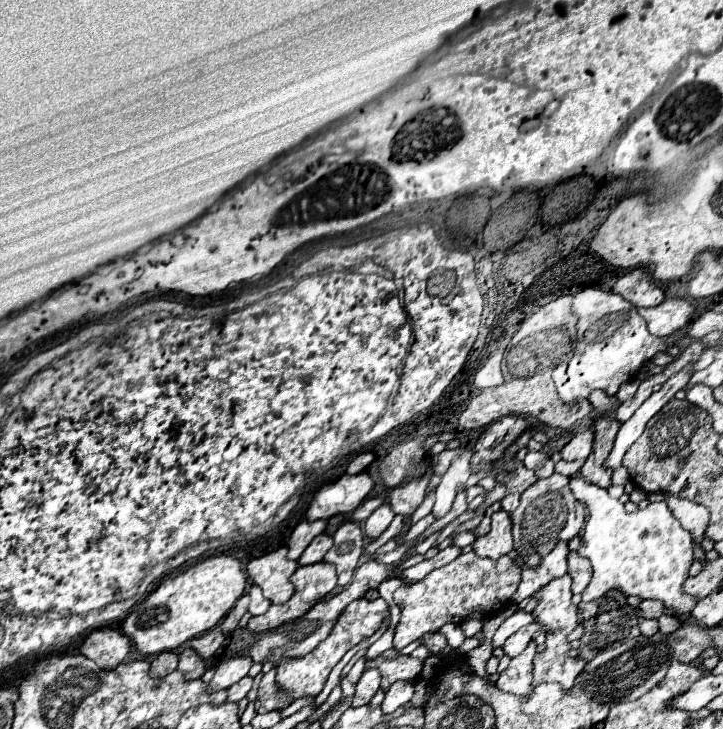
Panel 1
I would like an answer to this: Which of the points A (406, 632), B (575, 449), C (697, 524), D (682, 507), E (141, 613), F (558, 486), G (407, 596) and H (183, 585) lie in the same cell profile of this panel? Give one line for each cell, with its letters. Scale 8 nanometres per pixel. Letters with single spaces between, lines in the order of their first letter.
A G
B
C D
E H
F

